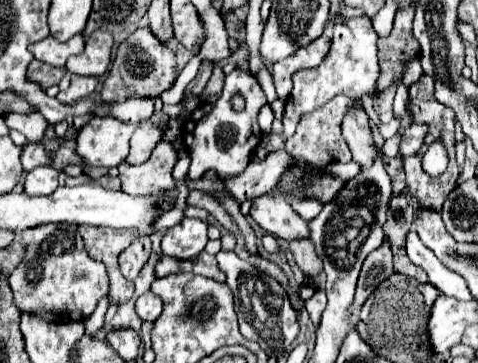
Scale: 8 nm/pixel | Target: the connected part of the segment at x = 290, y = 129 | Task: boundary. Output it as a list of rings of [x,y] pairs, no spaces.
[[[336,17],[334,19],[334,37],[330,43],[330,51],[322,59],[318,67],[302,69],[294,73],[294,89],[290,93],[290,99],[286,101],[284,109],[284,133],[282,137],[272,135],[270,143],[260,143],[266,147],[268,153],[282,149],[284,139],[294,133],[294,127],[300,121],[300,115],[310,113],[318,107],[324,107],[332,97],[336,95],[348,95],[352,99],[362,99],[364,95],[374,97],[376,95],[376,81],[378,81],[378,35],[372,27],[372,21],[364,17]]]

